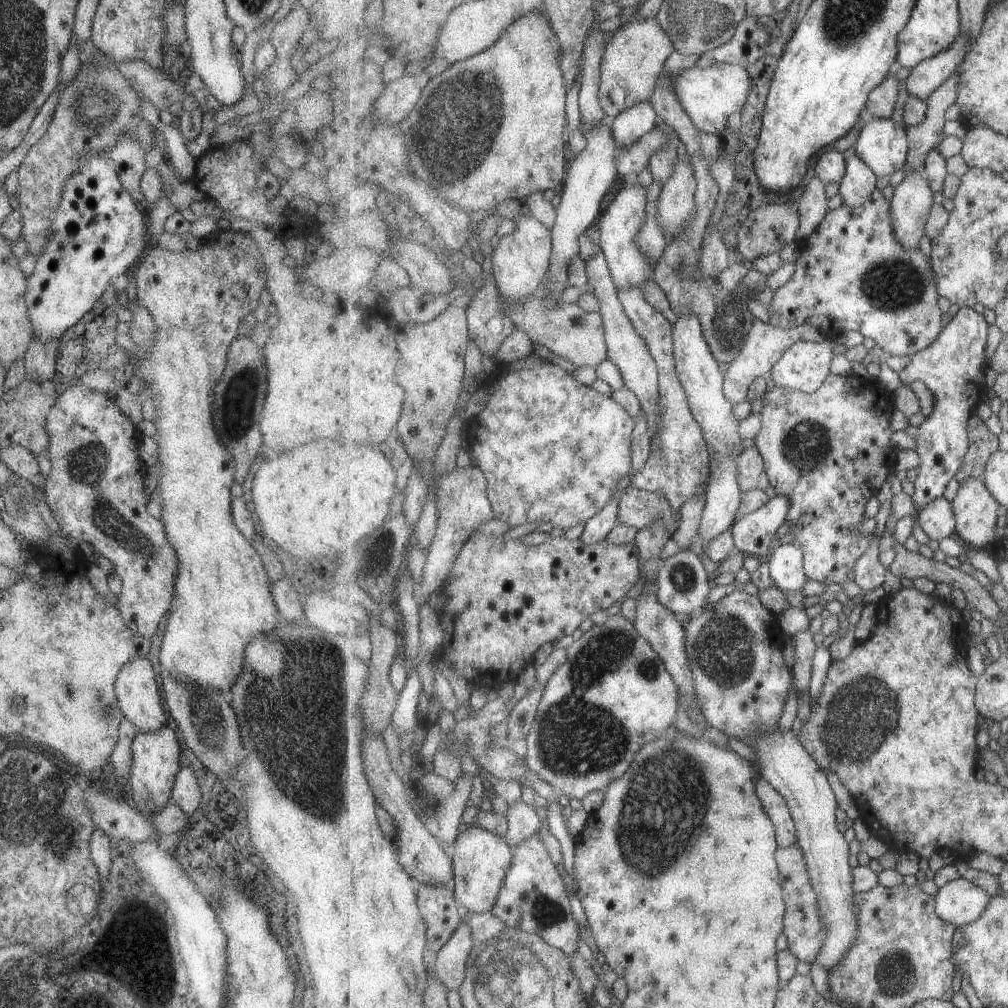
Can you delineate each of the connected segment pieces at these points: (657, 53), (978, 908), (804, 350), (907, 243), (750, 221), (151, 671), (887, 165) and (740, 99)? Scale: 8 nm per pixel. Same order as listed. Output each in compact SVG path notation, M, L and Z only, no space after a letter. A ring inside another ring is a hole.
M658 18L643 19L621 26L606 46L601 65L600 105L614 120L627 109L649 101L663 72L667 58L676 50L674 39L660 25Z
M961 877L939 888L935 898L937 915L957 928L980 920L992 902L983 888Z
M837 336L821 343L796 342L771 369L772 380L792 390L816 392L832 374L833 348L838 342Z
M914 171L909 173L904 178L903 182L894 190L892 198L892 226L894 227L894 238L908 250L917 249L921 238L926 236L926 226L932 212L933 192L929 187L929 182L925 179L925 174L922 171Z
M779 197L775 202L763 205L754 210L738 232L738 252L743 256L746 264L756 258L776 253L790 242L797 241L796 232L800 226L800 213L795 203L791 206L783 203Z
M139 658L127 662L117 674L114 692L118 708L124 718L137 728L138 733L153 733L166 726L167 716L159 696L159 686L155 681L158 670L150 658Z
M875 118L862 128L855 150L877 176L890 177L904 169L909 152L905 129L891 118Z
M715 63L708 69L695 64L681 71L674 83L683 106L700 132L717 134L726 129L728 121L740 118L752 89L752 76L748 69L731 63Z

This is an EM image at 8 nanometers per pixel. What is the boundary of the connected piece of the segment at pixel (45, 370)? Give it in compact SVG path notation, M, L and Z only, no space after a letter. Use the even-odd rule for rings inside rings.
M35 337L30 340L23 360L26 378L33 378L33 380L47 378L53 381L58 344L57 339L44 343L39 342Z

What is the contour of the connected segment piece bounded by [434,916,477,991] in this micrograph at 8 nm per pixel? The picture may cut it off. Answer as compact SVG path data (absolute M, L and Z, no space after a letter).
M462 918L461 924L451 940L438 953L435 966L435 976L450 990L457 990L463 980L466 980L466 969L473 948L476 946L473 938L473 928L469 918Z

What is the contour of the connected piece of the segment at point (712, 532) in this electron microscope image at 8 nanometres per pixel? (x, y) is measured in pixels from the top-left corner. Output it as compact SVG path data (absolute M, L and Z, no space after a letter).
M697 313L679 315L674 324L672 337L674 338L677 376L683 383L693 415L705 430L706 442L712 455L711 480L709 480L709 490L707 490L709 498L707 498L699 528L701 543L711 544L721 534L732 529L737 521L737 510L741 506L743 493L737 480L739 476L737 460L744 452L743 438L739 436L740 422L733 414L735 404L723 392L724 372L721 372L719 360L705 340L700 316Z

